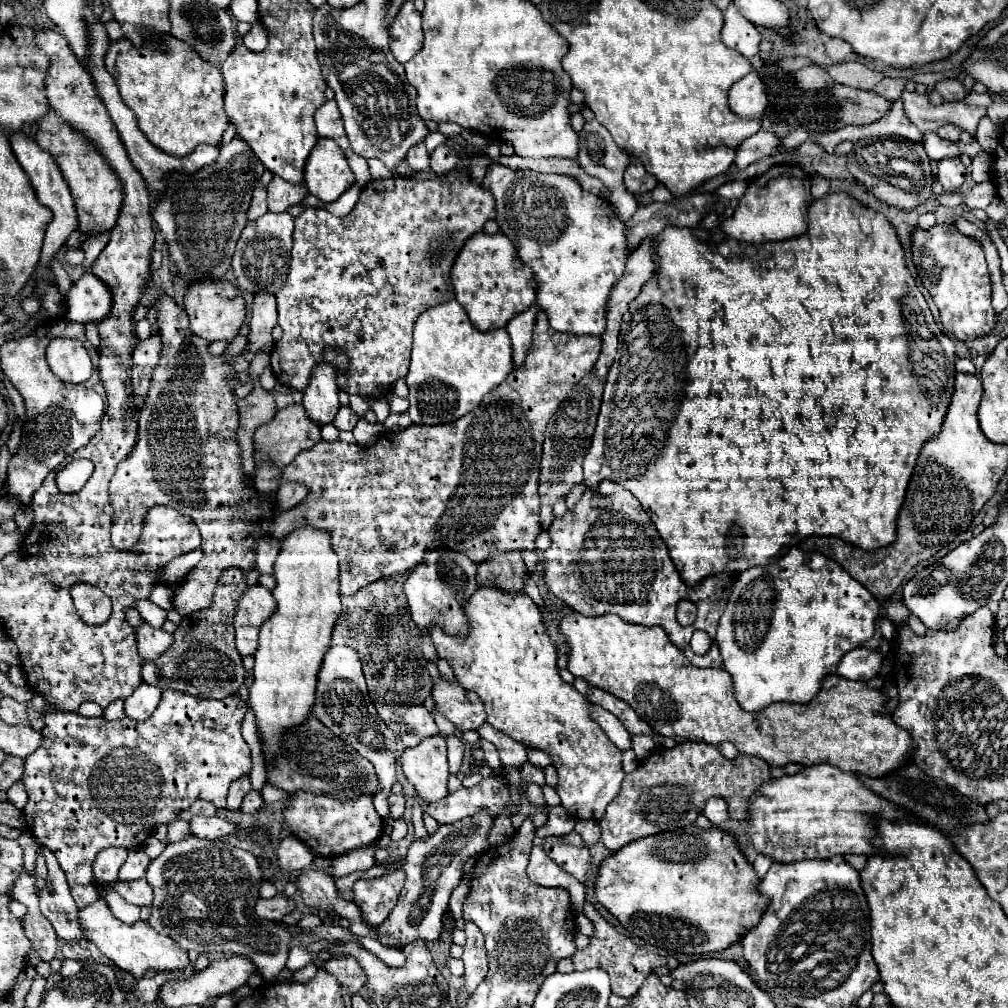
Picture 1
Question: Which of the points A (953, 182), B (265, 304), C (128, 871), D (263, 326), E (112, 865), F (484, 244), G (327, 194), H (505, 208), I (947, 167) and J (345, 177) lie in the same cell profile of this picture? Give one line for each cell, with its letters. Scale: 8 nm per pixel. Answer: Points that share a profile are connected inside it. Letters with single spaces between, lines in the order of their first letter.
A I
B D
C
E
F
G J
H

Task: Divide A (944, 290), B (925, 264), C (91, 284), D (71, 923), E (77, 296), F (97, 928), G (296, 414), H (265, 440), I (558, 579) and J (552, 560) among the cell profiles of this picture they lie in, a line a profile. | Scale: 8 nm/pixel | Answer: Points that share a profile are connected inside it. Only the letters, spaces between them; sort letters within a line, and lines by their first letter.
A B
C E
D
F
G H
I J

